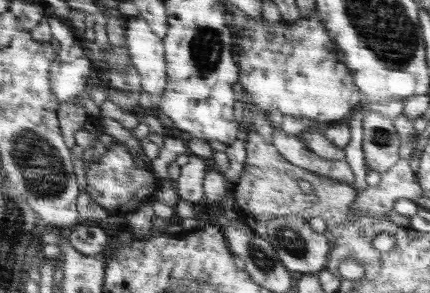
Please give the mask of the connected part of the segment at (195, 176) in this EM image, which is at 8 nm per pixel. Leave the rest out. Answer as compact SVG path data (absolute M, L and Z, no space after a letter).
M189 154L189 162L180 167L181 175L174 184L180 199L192 203L204 201L203 181L205 161L198 155Z

